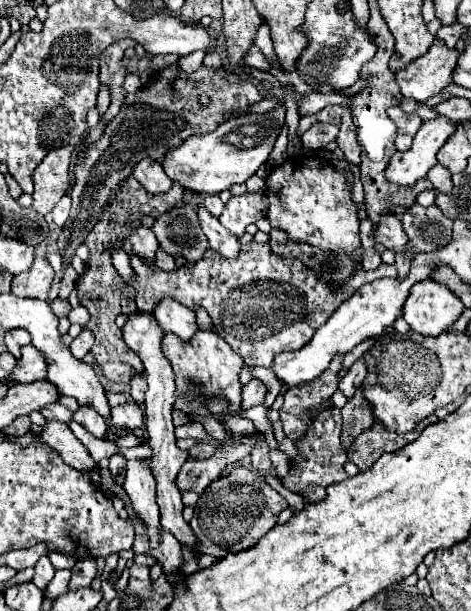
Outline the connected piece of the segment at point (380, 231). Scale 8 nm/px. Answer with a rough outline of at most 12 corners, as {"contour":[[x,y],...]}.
{"contour":[[386,212],[374,228],[374,240],[404,252],[408,238],[402,222]]}

